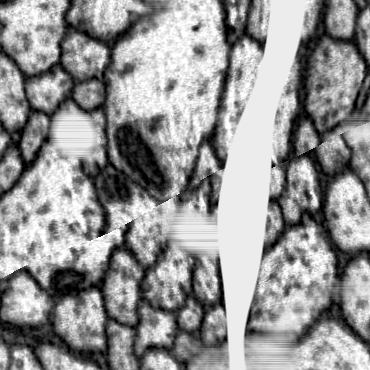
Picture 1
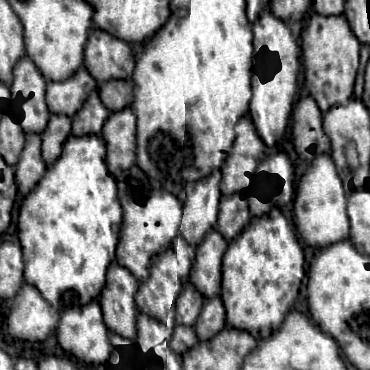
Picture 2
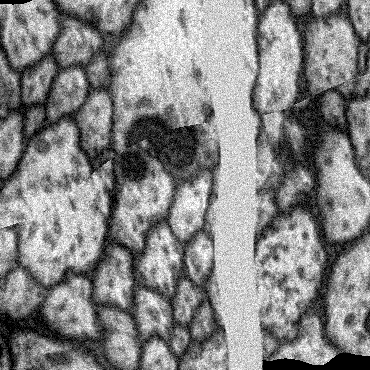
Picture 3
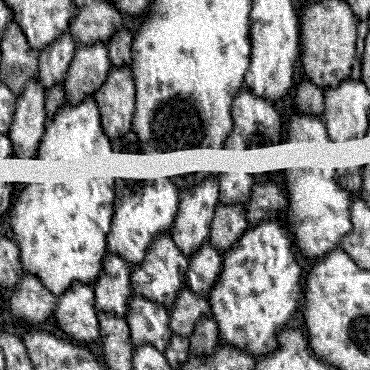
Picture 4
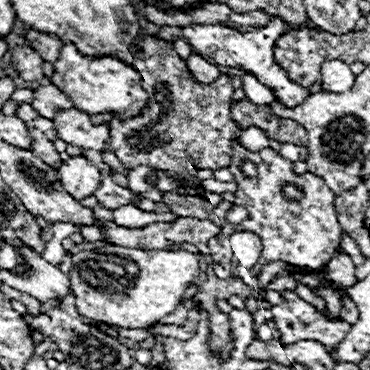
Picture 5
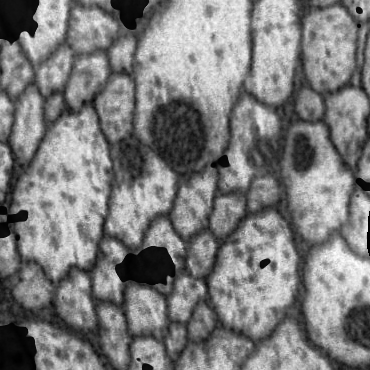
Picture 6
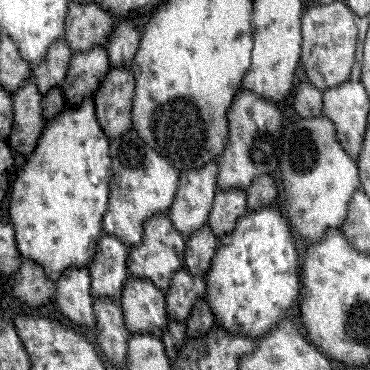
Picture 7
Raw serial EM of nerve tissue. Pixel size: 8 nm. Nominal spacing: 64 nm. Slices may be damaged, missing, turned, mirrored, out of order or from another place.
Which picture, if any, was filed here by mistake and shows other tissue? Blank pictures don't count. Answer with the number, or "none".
5

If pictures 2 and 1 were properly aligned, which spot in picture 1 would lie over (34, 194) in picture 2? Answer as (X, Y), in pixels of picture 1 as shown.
(8, 189)

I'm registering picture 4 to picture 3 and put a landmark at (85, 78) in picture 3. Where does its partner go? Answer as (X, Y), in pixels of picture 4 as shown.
(106, 60)

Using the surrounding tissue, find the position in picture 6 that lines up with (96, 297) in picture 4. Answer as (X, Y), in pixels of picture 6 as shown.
(96, 289)

